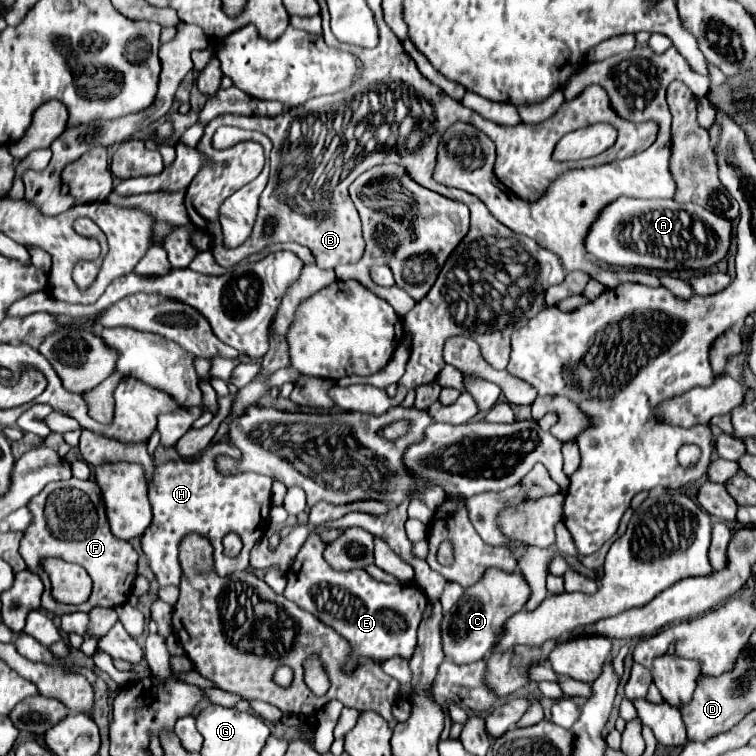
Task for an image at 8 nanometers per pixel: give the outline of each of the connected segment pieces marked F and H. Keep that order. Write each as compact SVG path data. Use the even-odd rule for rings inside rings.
M64 480L60 484L48 484L30 504L26 504L34 516L30 528L26 528L22 540L20 540L20 556L26 562L26 568L30 572L37 574L43 584L44 592L41 597L41 608L54 614L54 616L64 616L72 612L90 612L96 606L102 608L116 608L128 602L128 596L132 592L132 582L136 578L136 560L138 554L136 550L126 542L116 538L110 532L108 519L100 488L92 480ZM70 514L70 518L68 518ZM74 520L74 524L70 522ZM52 550L52 556L62 558L66 562L80 564L84 570L88 570L94 590L92 598L84 604L84 610L76 610L74 605L65 605L56 602L51 595L51 582L47 574L42 570L40 560L50 556L48 552Z
M228 442L210 444L198 458L186 460L168 460L154 468L148 488L148 498L152 504L152 524L142 536L142 552L148 558L148 564L160 586L178 586L182 578L182 564L178 560L180 542L188 534L200 534L210 540L216 552L216 574L228 576L236 570L248 568L250 548L266 534L268 514L270 514L270 492L272 478L244 472L238 476L220 476L214 468L214 456L228 454L240 458L240 450ZM226 534L238 534L242 538L242 552L238 558L228 558L222 554L222 538Z

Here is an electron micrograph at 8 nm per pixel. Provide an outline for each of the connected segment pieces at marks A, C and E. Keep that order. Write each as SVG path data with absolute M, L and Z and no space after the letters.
M618 198L602 208L598 220L586 234L586 250L600 262L626 268L658 270L702 270L720 262L730 248L730 220L706 212L698 204L678 204L674 200Z
M488 568L486 576L478 580L472 588L464 592L464 596L446 612L442 620L442 644L444 654L456 664L470 664L476 660L484 660L490 656L494 648L502 624L516 612L522 610L526 600L530 598L530 586L520 572L502 572L498 568Z
M310 534L300 548L286 578L286 598L298 604L302 610L318 616L322 624L334 628L350 646L350 656L342 664L342 672L350 674L358 666L352 666L352 656L366 660L388 660L390 656L410 658L416 648L416 630L428 604L418 586L394 586L372 580L364 570L334 570L322 558L324 542L318 534Z

